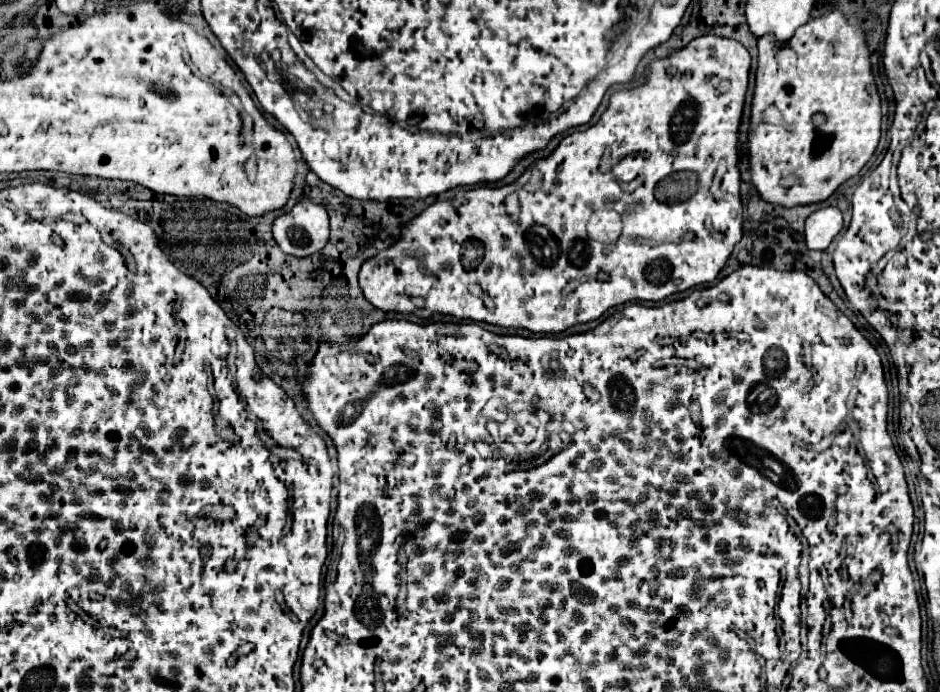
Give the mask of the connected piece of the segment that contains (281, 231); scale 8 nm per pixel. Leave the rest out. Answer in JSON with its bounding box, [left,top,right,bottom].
[273,200,329,256]

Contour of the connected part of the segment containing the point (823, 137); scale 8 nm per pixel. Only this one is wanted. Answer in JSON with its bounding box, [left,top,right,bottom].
[749,10,881,206]

